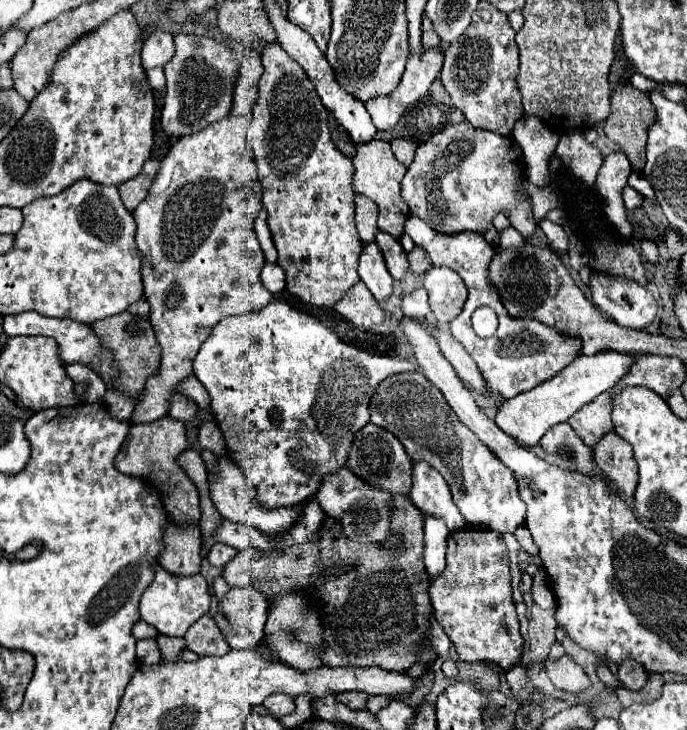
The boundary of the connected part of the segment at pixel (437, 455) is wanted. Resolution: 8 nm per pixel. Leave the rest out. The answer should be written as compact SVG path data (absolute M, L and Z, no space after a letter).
M421 371L393 375L371 397L371 423L395 433L411 461L427 461L447 481L453 501L471 525L483 525L497 533L515 531L525 519L525 505L517 493L517 481L489 449L451 413L443 393Z

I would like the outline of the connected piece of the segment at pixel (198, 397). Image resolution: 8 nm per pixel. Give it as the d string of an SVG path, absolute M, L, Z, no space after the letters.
M189 377L187 381L183 381L183 385L179 385L179 391L181 391L183 395L187 395L189 399L193 399L199 407L209 407L207 391L203 389L203 385L201 385L195 377Z

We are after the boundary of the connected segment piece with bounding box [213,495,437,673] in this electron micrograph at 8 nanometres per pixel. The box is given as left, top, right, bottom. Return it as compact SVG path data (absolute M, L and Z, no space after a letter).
M393 495L391 533L403 535L403 553L391 557L385 543L353 543L343 535L337 521L327 519L319 545L291 545L291 549L279 549L271 557L263 557L257 549L239 551L223 569L223 577L215 579L213 593L221 599L229 587L255 587L265 599L273 599L291 589L307 589L325 603L325 653L321 657L327 665L377 665L397 673L405 673L415 663L431 665L437 655L427 643L433 607L429 597L431 577L423 563L423 519L425 515L409 497Z

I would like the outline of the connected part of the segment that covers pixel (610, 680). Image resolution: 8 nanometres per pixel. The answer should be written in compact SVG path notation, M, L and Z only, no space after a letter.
M599 665L597 675L599 675L599 679L601 679L605 685L609 685L609 687L613 687L613 689L621 687L621 681L619 681L611 671L609 671L609 667L607 667L607 665Z

